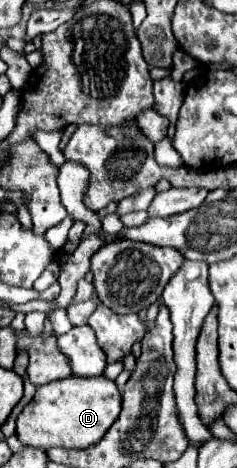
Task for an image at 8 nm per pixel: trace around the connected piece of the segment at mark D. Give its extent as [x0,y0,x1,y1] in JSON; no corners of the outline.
[17,376,121,448]

